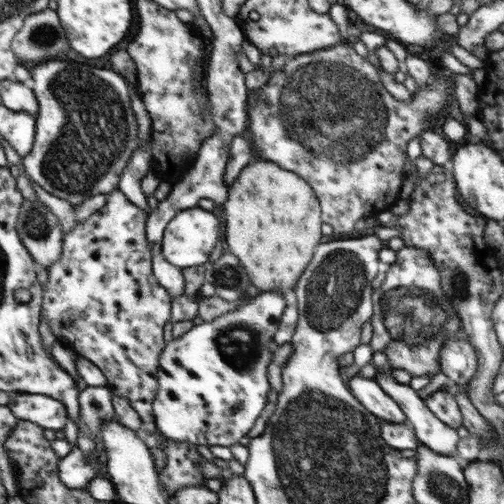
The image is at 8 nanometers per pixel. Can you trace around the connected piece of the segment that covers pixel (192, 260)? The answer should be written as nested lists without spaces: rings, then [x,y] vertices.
[[[198,206],[178,212],[166,227],[166,260],[178,268],[208,262],[218,240],[218,218]]]

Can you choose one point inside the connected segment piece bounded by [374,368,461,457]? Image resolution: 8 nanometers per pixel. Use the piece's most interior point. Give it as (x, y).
(431, 432)

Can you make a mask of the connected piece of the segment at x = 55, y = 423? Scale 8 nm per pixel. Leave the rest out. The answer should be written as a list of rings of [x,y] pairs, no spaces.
[[[11,393],[7,406],[16,419],[28,420],[46,430],[62,430],[66,408],[61,401],[45,395]]]

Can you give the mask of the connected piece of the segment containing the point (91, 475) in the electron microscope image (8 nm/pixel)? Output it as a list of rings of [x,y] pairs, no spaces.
[[[78,447],[60,459],[60,478],[66,487],[84,490],[97,478],[91,460]]]

